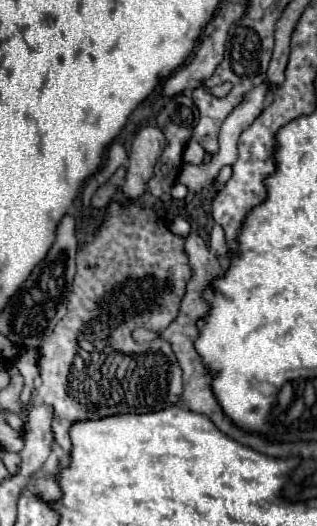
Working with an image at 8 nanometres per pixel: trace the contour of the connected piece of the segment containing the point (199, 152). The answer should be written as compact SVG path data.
M190 140L190 144L184 150L184 162L186 164L202 164L204 160L206 160L204 148L196 140Z

